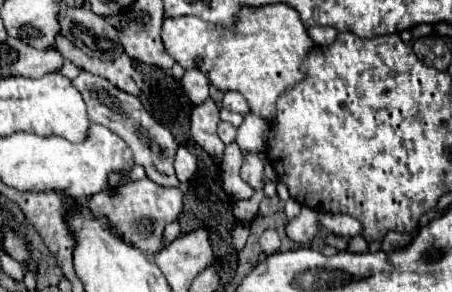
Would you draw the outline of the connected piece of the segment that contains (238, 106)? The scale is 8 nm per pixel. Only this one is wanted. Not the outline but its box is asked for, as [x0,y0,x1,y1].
[222,91,250,113]

